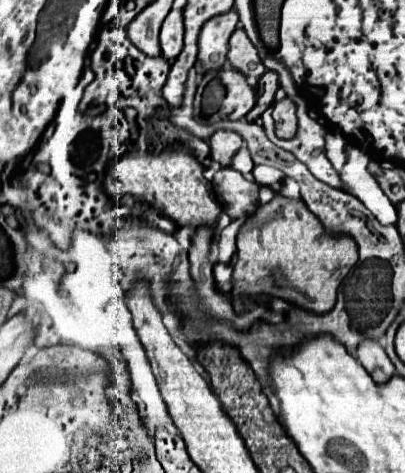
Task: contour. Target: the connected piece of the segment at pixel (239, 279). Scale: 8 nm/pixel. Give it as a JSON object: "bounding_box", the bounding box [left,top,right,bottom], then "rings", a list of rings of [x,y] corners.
{"bounding_box":[231,194,357,314],"rings":[[[275,194],[275,198],[259,206],[239,230],[231,290],[235,308],[243,308],[243,302],[253,300],[257,294],[267,294],[279,296],[317,314],[327,312],[333,308],[337,288],[355,262],[357,242],[351,236],[327,232],[303,200]]]}

